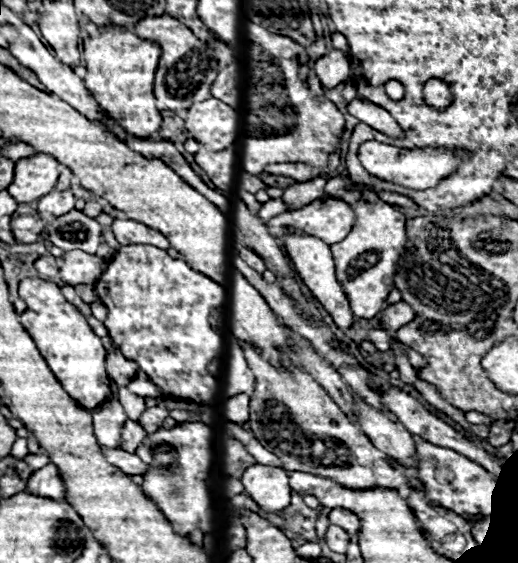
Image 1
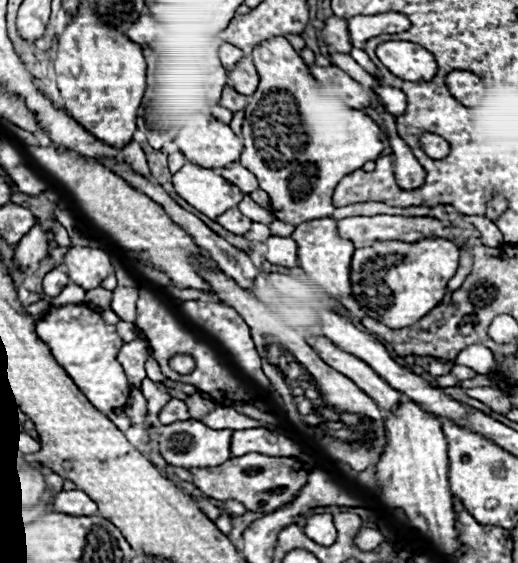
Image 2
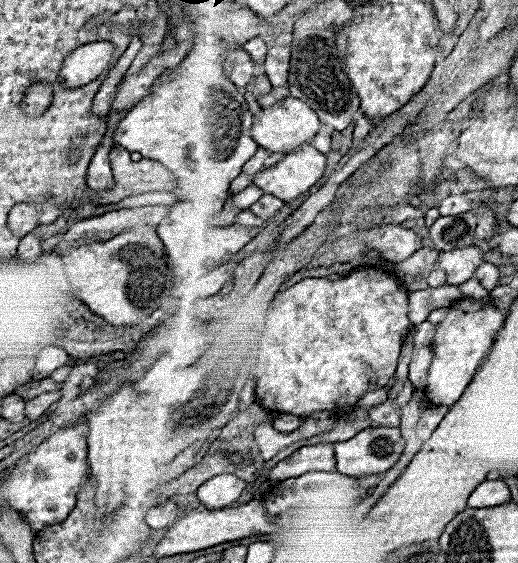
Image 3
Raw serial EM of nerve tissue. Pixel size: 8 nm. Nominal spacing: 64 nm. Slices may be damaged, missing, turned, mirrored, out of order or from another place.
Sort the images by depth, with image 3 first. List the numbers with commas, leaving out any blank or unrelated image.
3, 2, 1

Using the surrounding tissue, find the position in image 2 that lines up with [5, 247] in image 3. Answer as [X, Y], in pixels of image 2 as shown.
[514, 233]

